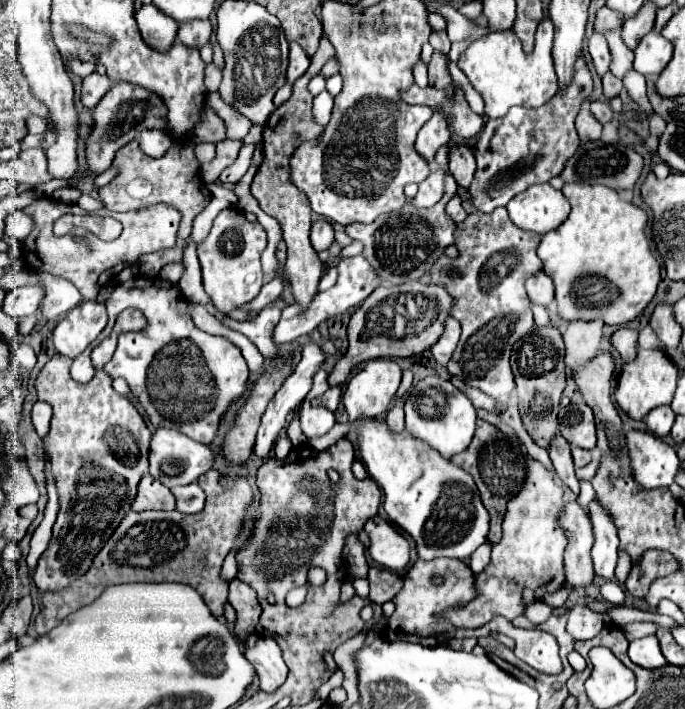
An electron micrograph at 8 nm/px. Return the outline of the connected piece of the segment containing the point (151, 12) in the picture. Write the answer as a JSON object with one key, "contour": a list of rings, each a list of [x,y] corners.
{"contour":[[[143,5],[139,13],[135,13],[135,19],[139,19],[139,31],[149,47],[167,51],[175,43],[179,23],[161,13],[155,5]]]}

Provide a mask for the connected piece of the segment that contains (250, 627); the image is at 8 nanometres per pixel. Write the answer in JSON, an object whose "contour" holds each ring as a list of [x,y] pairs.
{"contour":[[[233,579],[229,583],[229,603],[237,611],[237,623],[235,623],[235,633],[239,639],[245,639],[249,633],[255,631],[255,625],[261,615],[261,605],[255,597],[255,591],[245,585],[239,579]]]}

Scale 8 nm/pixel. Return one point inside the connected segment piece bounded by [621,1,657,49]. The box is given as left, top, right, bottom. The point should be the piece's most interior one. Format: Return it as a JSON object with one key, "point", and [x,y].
{"point":[635,28]}

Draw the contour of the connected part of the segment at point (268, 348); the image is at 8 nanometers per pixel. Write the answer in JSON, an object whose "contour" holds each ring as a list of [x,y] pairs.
{"contour":[[[265,307],[263,311],[259,311],[253,319],[241,323],[241,321],[233,321],[231,317],[223,317],[223,323],[233,329],[239,331],[243,335],[247,335],[255,347],[261,351],[261,355],[271,361],[271,359],[279,359],[279,345],[273,341],[273,329],[277,325],[277,321],[281,319],[281,309],[279,307]]]}

